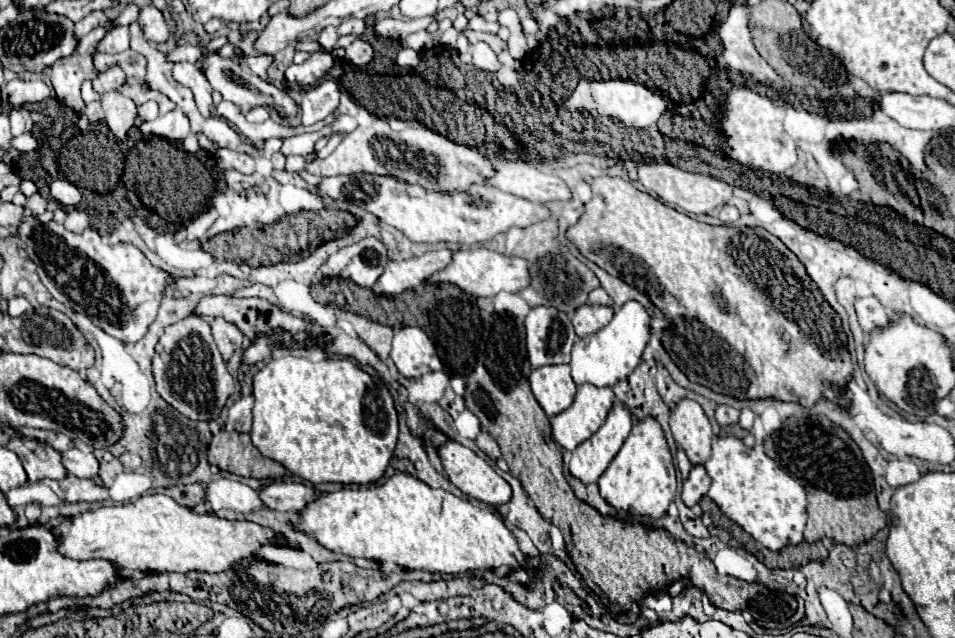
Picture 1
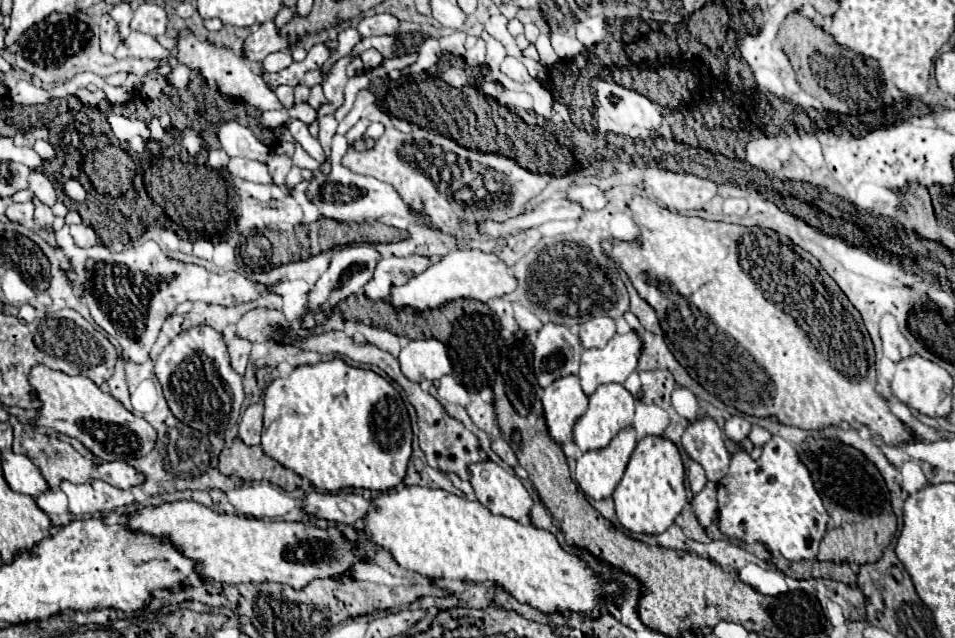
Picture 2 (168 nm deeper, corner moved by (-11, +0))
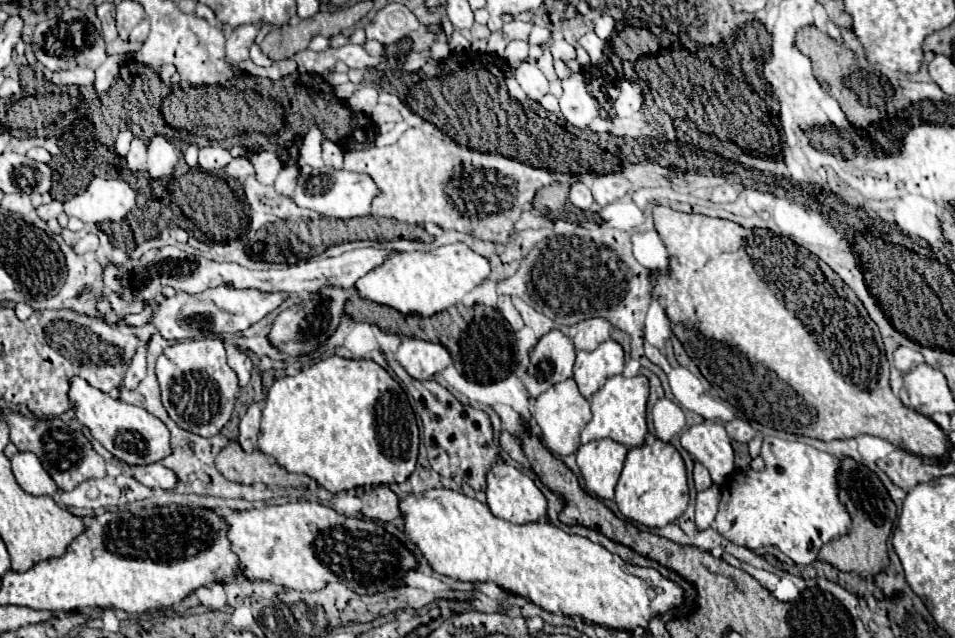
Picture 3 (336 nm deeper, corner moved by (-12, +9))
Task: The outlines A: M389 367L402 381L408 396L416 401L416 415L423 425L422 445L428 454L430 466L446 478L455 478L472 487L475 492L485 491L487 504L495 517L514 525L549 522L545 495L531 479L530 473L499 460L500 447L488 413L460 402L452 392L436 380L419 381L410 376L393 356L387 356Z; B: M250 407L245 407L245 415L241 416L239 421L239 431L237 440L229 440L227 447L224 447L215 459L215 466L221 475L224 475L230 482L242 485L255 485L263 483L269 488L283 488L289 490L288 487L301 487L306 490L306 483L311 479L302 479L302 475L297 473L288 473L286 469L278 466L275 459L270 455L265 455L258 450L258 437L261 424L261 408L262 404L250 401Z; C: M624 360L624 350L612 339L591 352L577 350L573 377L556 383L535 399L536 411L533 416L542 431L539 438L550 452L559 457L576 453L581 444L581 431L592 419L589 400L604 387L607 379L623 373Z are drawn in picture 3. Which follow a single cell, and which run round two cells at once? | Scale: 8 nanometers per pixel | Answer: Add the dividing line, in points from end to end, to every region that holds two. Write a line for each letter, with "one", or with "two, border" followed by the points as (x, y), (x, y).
A: two, border (498, 459), (496, 464), (486, 474), (485, 491)
B: two, border (237, 440), (237, 443), (247, 452), (257, 450)
C: two, border (570, 378), (577, 386), (577, 391), (588, 400)

